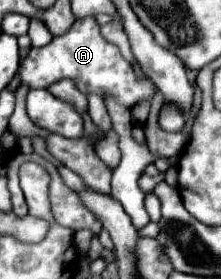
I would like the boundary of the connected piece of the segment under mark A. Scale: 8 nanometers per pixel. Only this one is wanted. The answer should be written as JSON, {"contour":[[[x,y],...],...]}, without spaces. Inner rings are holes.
{"contour":[[[93,17],[77,19],[69,33],[61,37],[53,37],[53,41],[45,47],[31,47],[27,57],[19,67],[19,87],[27,85],[29,89],[45,89],[65,77],[73,79],[75,85],[83,93],[99,93],[113,95],[125,107],[135,107],[145,99],[153,99],[153,83],[149,79],[139,79],[133,73],[133,67],[123,59],[119,49],[105,41],[99,33],[99,23]]]}

